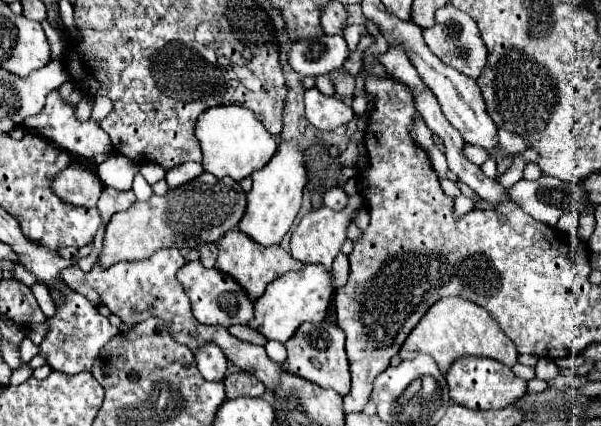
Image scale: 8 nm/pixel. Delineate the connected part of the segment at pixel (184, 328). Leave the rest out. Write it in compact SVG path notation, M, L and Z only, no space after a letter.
M172 247L172 249L158 251L158 253L150 255L148 259L114 263L108 269L94 265L92 271L84 273L82 269L72 267L70 277L68 277L68 269L62 271L58 277L64 285L70 283L70 289L76 293L82 293L90 303L106 305L114 315L118 315L122 319L122 323L136 325L140 321L146 321L148 317L160 317L166 323L168 333L174 337L174 341L188 347L192 353L196 353L204 343L218 345L234 365L252 373L258 381L262 381L266 385L268 391L274 391L278 387L280 365L268 359L266 349L262 345L240 341L240 339L232 337L226 327L210 327L210 325L202 325L194 319L192 309L190 309L190 301L188 301L186 293L182 291L182 287L178 285L178 279L176 279L176 271L184 263L186 261L184 261L182 253L176 247Z

